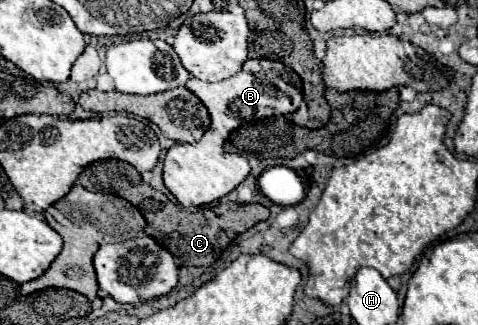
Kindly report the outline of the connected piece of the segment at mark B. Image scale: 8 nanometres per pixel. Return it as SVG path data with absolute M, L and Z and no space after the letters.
M247 59L237 75L215 83L191 77L185 87L205 103L211 115L211 125L197 143L177 143L167 151L163 161L163 181L185 209L195 209L229 195L251 171L249 161L243 155L225 153L223 143L229 133L255 119L297 111L303 101L303 93L299 75L281 61L271 59Z

